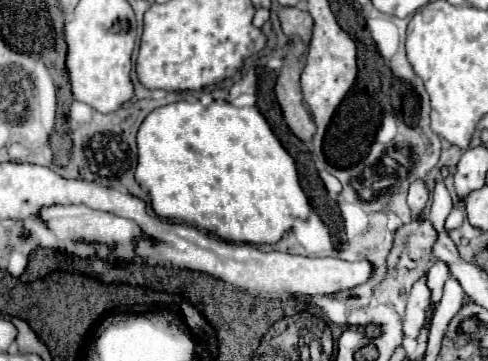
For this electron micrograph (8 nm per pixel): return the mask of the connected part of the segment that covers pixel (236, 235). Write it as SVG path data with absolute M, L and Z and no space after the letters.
M212 100L208 106L204 106L202 102L194 104L194 102L174 102L174 104L166 104L160 106L156 110L152 110L144 122L138 128L138 136L136 136L136 146L138 146L138 166L136 166L136 182L144 188L148 188L150 200L152 200L152 210L156 216L160 218L174 218L174 220L182 220L188 224L194 224L200 230L206 230L210 234L220 236L222 240L228 242L248 242L248 244L276 244L290 228L296 220L300 218L308 218L310 214L310 202L306 198L306 194L300 188L298 182L298 172L294 166L292 156L282 148L282 144L278 142L278 138L274 136L274 132L270 130L268 122L264 120L264 116L258 112L256 106L246 106L246 108L234 108L232 104L224 102L224 100Z

